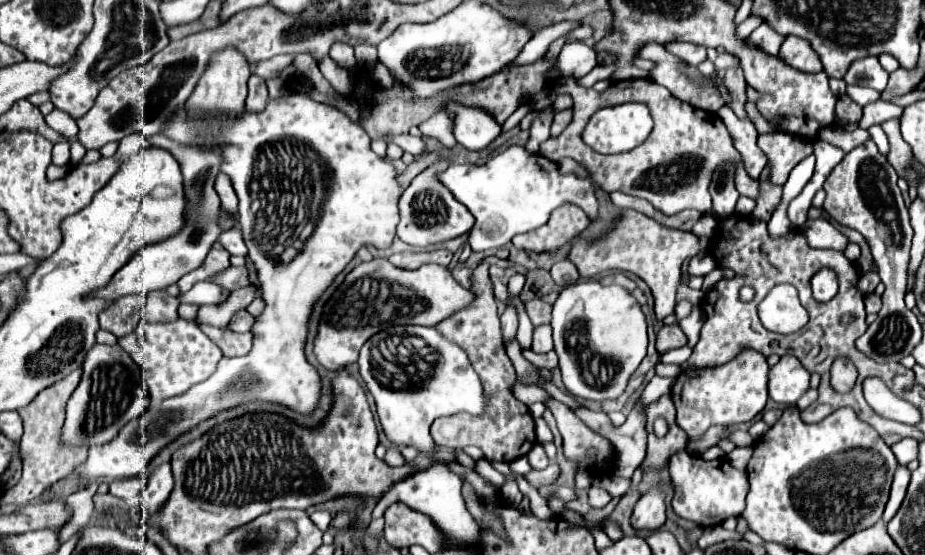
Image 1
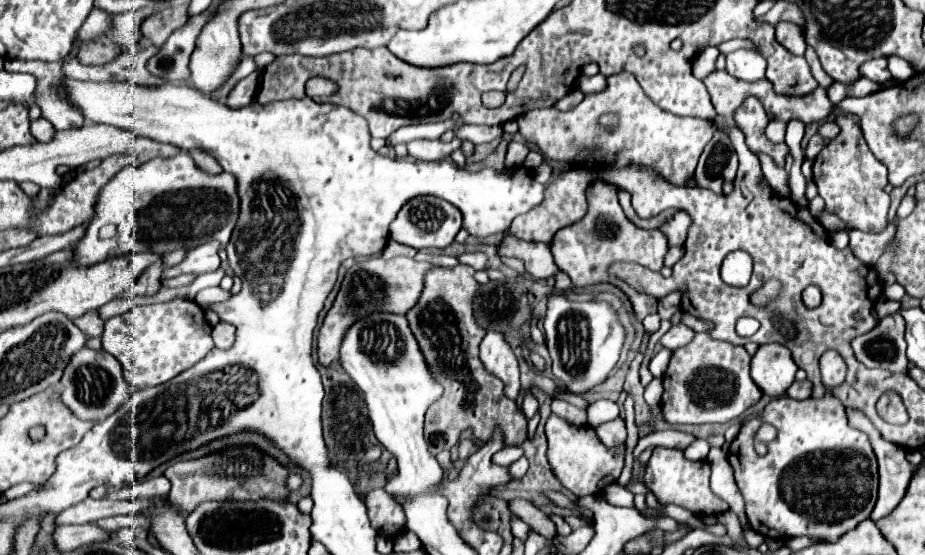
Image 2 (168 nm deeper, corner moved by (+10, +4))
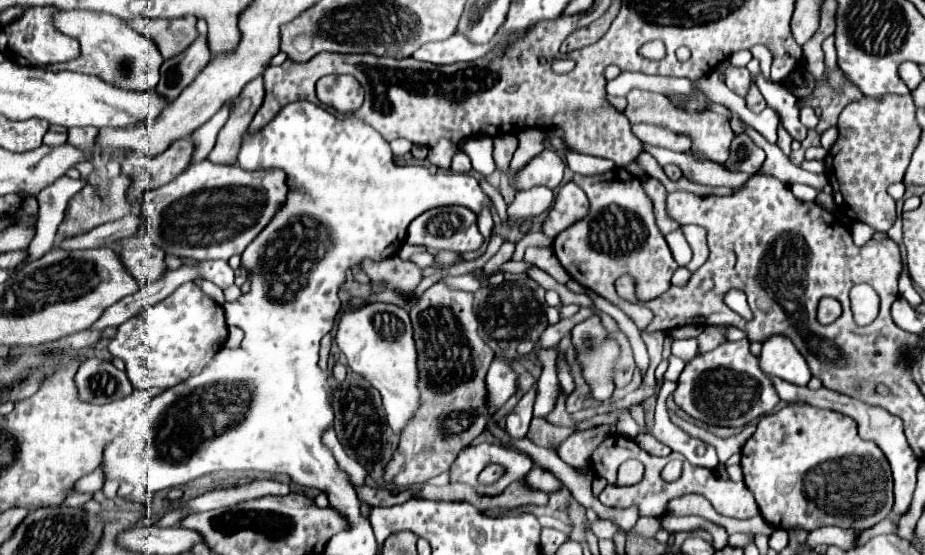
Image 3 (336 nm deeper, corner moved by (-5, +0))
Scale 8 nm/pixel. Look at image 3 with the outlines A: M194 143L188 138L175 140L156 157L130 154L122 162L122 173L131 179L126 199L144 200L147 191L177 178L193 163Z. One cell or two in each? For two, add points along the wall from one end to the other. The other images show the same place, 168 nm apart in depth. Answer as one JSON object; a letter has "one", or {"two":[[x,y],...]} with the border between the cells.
{"A":"one"}

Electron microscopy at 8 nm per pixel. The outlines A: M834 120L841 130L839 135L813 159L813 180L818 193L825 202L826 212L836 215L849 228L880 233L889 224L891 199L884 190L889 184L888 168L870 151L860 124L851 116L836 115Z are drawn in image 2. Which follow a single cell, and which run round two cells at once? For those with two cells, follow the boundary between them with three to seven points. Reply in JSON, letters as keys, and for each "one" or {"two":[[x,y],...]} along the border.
{"A":"one"}

